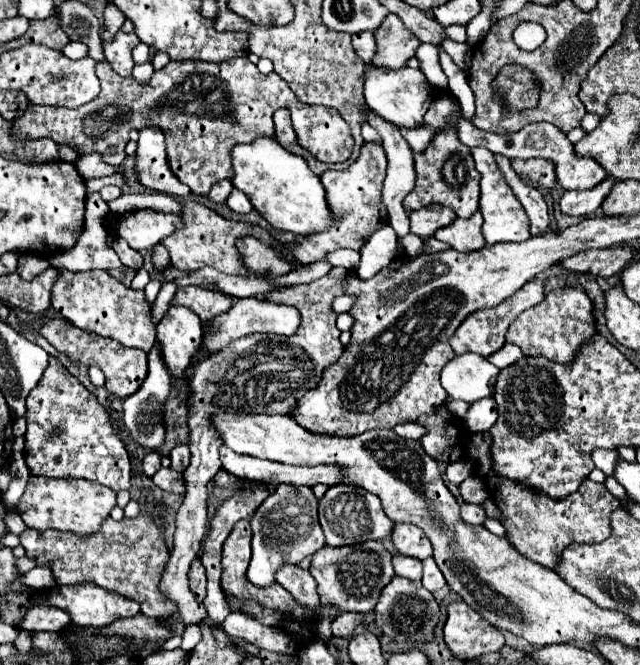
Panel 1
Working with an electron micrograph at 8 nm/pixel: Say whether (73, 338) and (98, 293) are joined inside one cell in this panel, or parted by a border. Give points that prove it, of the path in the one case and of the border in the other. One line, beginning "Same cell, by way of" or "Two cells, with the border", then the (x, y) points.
Two cells, with the border (59, 317), (68, 319), (68, 322), (73, 323), (75, 327), (87, 333), (101, 337), (110, 337), (125, 347), (142, 349), (148, 352)

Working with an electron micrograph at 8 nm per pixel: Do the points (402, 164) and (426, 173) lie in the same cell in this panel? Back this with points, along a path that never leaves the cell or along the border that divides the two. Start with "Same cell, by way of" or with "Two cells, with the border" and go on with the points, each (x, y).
Two cells, with the border (409, 214), (407, 213), (407, 211), (405, 211), (405, 208), (402, 206), (402, 202), (403, 199), (415, 188), (416, 171), (414, 168), (414, 154)

